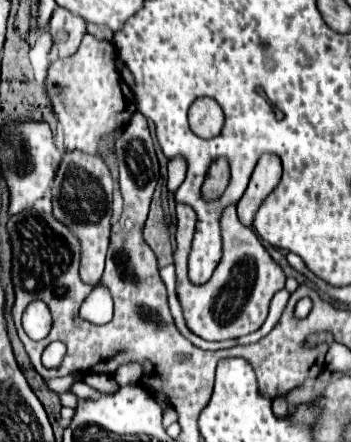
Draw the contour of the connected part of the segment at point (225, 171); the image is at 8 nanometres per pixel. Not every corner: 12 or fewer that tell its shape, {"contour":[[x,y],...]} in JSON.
{"contour":[[220,157],[208,167],[202,183],[206,201],[218,199],[228,187],[230,165]]}

